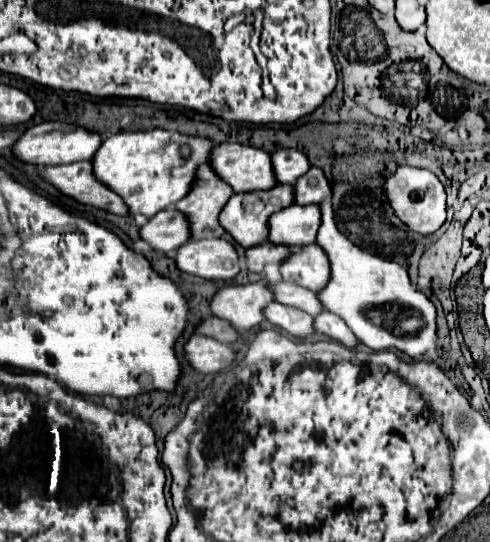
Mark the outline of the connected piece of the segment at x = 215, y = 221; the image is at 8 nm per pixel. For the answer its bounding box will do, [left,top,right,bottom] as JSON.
[175,164,233,238]

